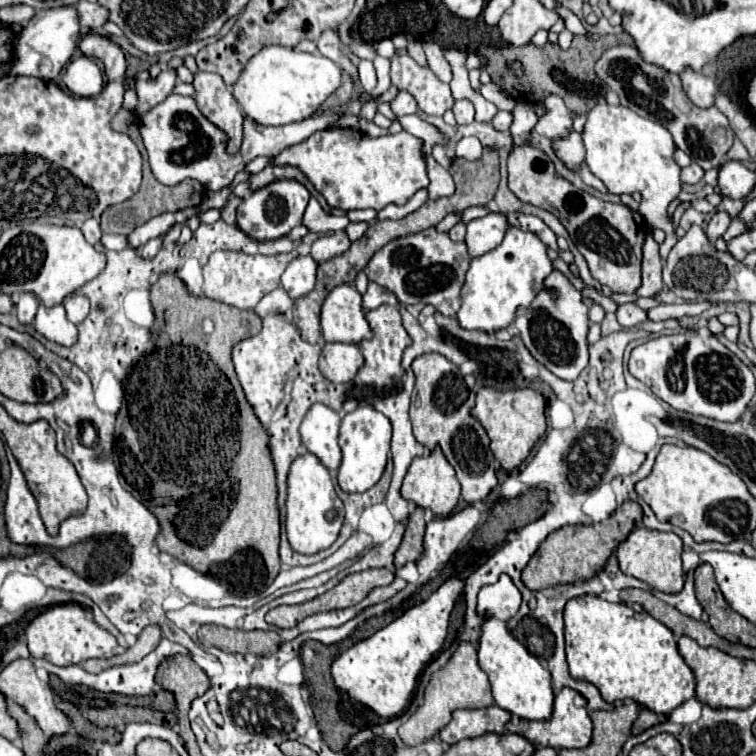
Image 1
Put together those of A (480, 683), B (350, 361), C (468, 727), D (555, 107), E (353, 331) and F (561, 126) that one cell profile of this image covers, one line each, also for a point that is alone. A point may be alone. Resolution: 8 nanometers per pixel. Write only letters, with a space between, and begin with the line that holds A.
A
B
C
D F
E

